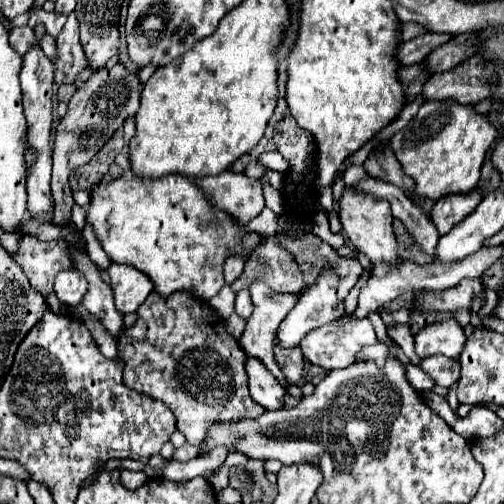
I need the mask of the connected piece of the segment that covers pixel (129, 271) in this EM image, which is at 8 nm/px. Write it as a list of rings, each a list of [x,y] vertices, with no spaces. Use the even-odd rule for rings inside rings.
[[[111,264],[109,276],[111,276],[109,284],[115,296],[115,306],[123,314],[135,312],[143,304],[143,300],[153,292],[153,282],[137,268],[125,264]]]

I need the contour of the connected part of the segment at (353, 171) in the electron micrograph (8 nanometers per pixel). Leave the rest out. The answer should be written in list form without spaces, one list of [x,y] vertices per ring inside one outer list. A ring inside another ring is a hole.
[[[349,166],[345,172],[345,184],[357,184],[361,180],[361,176],[365,176],[367,172],[363,170],[363,166]]]

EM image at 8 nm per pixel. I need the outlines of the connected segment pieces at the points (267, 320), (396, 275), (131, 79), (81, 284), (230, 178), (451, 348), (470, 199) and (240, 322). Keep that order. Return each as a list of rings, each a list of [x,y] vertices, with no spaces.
[[[255,282],[249,286],[249,292],[251,292],[251,300],[255,304],[255,310],[251,314],[251,318],[247,320],[247,332],[243,332],[239,344],[241,348],[251,354],[251,356],[257,356],[263,360],[263,364],[267,366],[267,370],[281,382],[281,386],[287,390],[287,380],[283,376],[283,372],[277,368],[277,362],[273,360],[273,340],[275,340],[275,332],[281,324],[281,320],[287,316],[287,312],[297,304],[299,300],[299,294],[275,294],[267,284],[261,284],[261,282]]]
[[[481,248],[479,252],[475,252],[473,256],[467,256],[461,262],[453,262],[453,264],[439,264],[439,262],[431,262],[431,264],[415,264],[415,262],[403,262],[399,266],[389,266],[389,264],[373,264],[373,276],[369,278],[369,282],[361,288],[359,294],[359,302],[355,312],[345,312],[341,318],[337,318],[339,324],[347,324],[347,322],[357,322],[361,318],[367,318],[371,312],[377,312],[379,308],[387,308],[397,296],[407,294],[407,292],[419,292],[419,290],[445,290],[451,286],[457,286],[463,278],[479,278],[499,256],[503,254],[503,248]]]
[[[113,64],[109,68],[101,68],[91,74],[83,88],[79,88],[69,100],[69,110],[65,118],[61,118],[55,132],[55,148],[53,148],[53,180],[51,190],[55,196],[55,216],[53,224],[63,224],[73,206],[73,192],[67,182],[67,174],[87,164],[99,148],[111,138],[111,134],[123,126],[125,118],[133,116],[139,108],[139,78],[137,74],[127,72],[121,64]]]
[[[75,268],[59,272],[55,278],[55,294],[67,306],[77,306],[87,294],[87,280]]]
[[[225,170],[219,176],[207,176],[195,182],[213,206],[221,210],[225,208],[227,214],[241,220],[243,224],[255,218],[265,208],[261,184],[247,178],[245,174]]]
[[[455,318],[433,322],[415,334],[415,354],[419,358],[437,354],[455,358],[461,354],[463,344],[465,344],[465,334]]]
[[[469,192],[469,194],[451,194],[435,202],[431,210],[431,220],[439,234],[447,234],[453,226],[457,226],[463,218],[467,218],[477,204],[481,202],[479,192]]]
[[[233,312],[230,316],[231,317],[227,318],[225,321],[225,327],[227,332],[238,340],[245,329],[246,320],[238,317],[239,315],[235,312]]]

